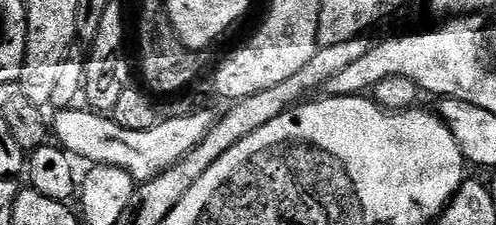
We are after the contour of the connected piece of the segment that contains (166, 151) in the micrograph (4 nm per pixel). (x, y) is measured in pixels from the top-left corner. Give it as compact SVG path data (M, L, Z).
M92 109L84 110L61 111L57 116L52 116L51 131L55 139L57 135L56 142L78 160L90 159L88 162L93 165L106 163L123 169L137 183L146 183L151 177L163 173L171 165L178 163L184 155L191 153L191 149L195 149L195 145L203 141L203 137L213 128L215 122L215 115L211 112L193 111L190 115L173 115L170 119L162 118L151 129L136 131L135 129L123 129L123 125L119 125L108 114L98 113Z

